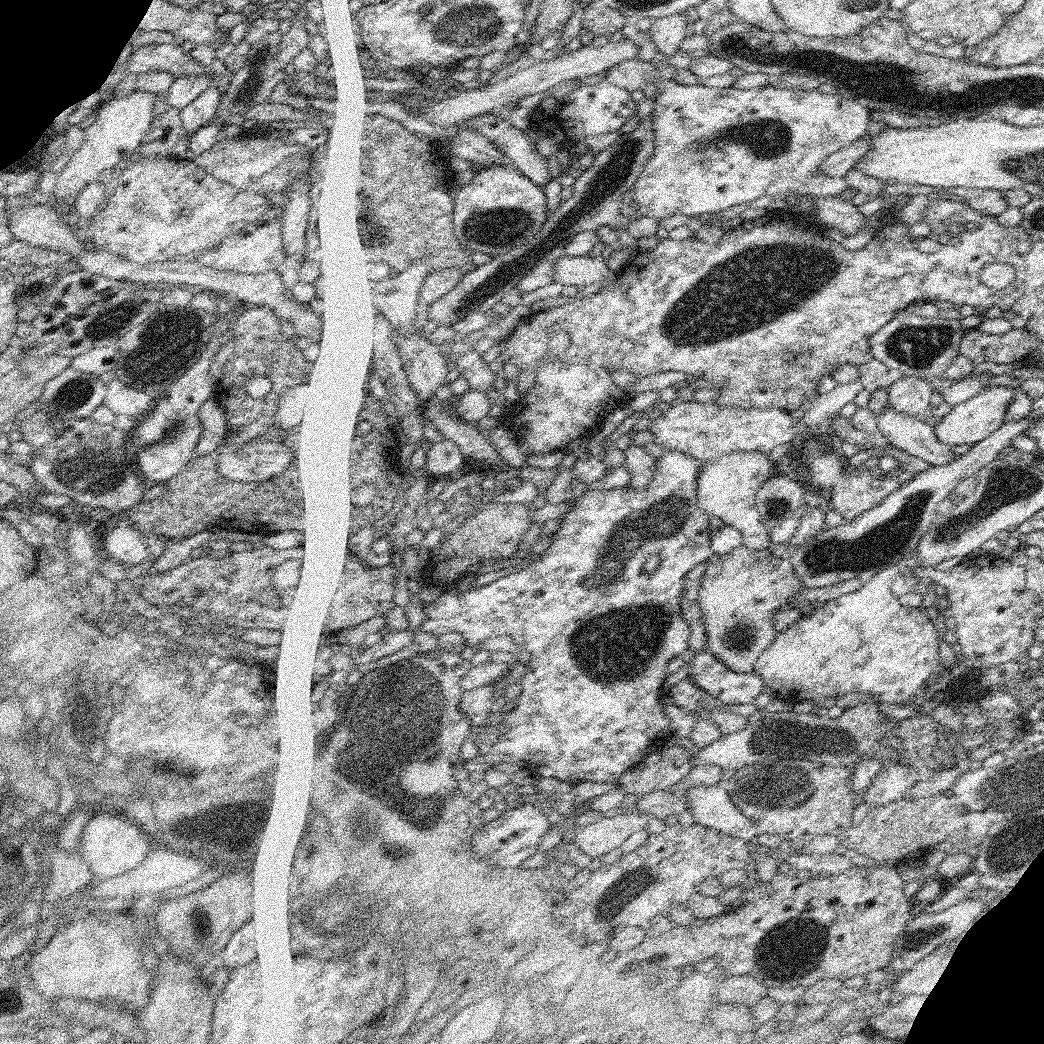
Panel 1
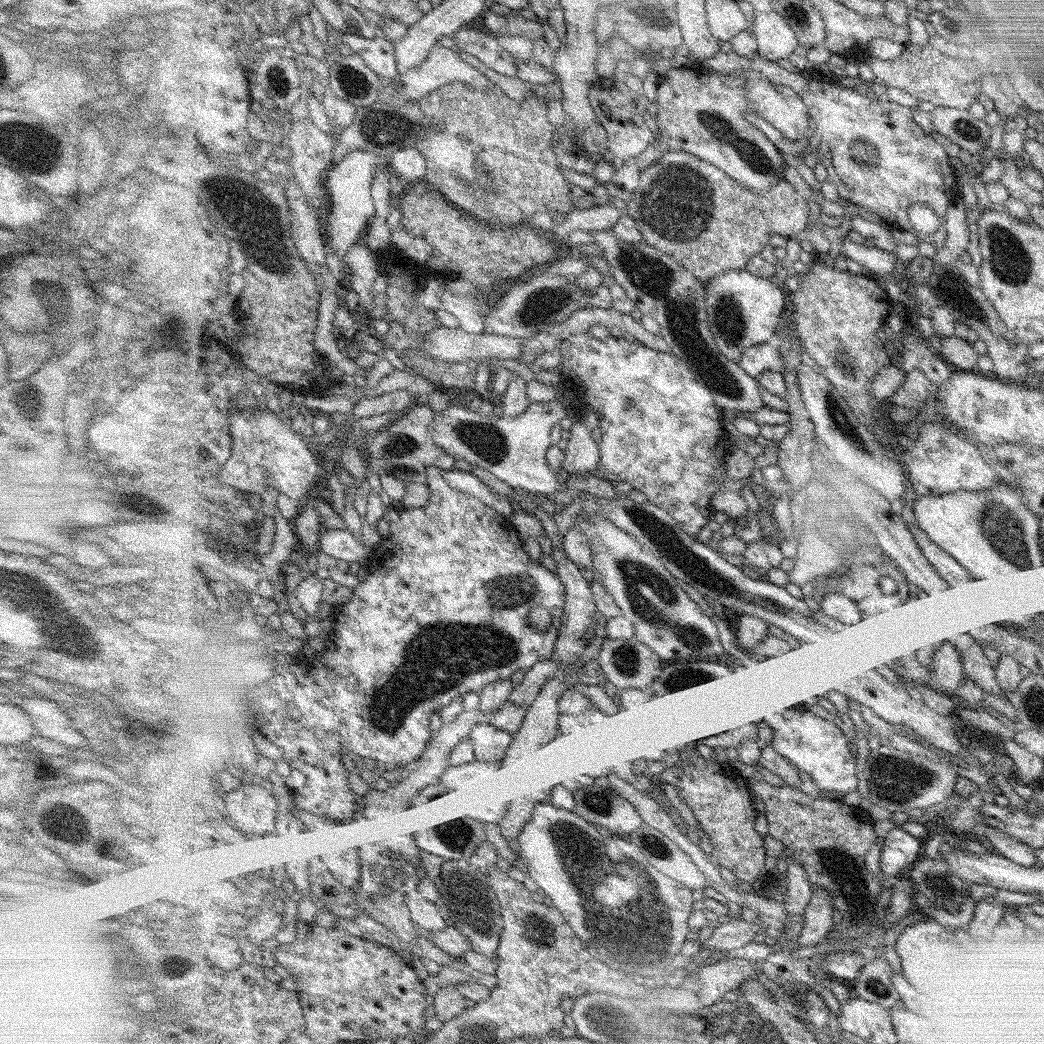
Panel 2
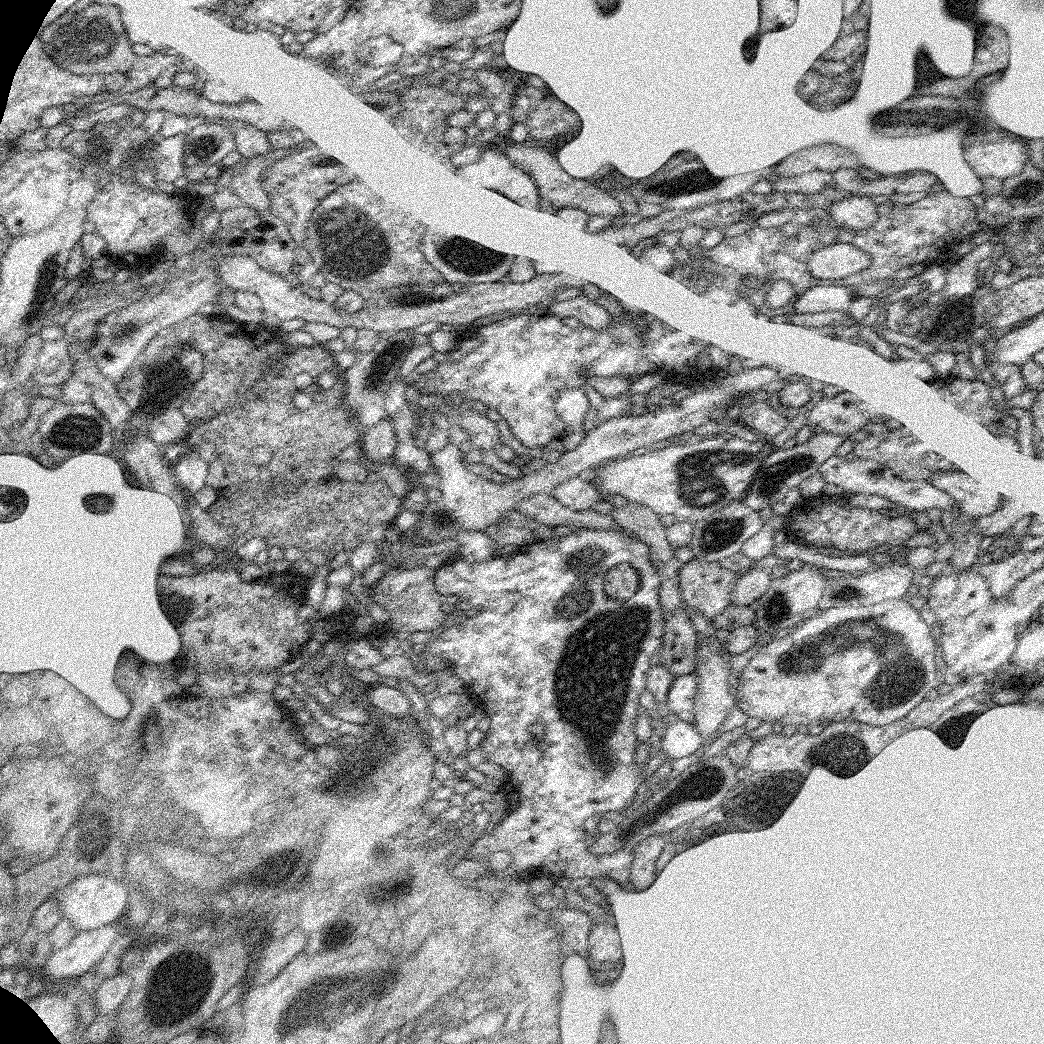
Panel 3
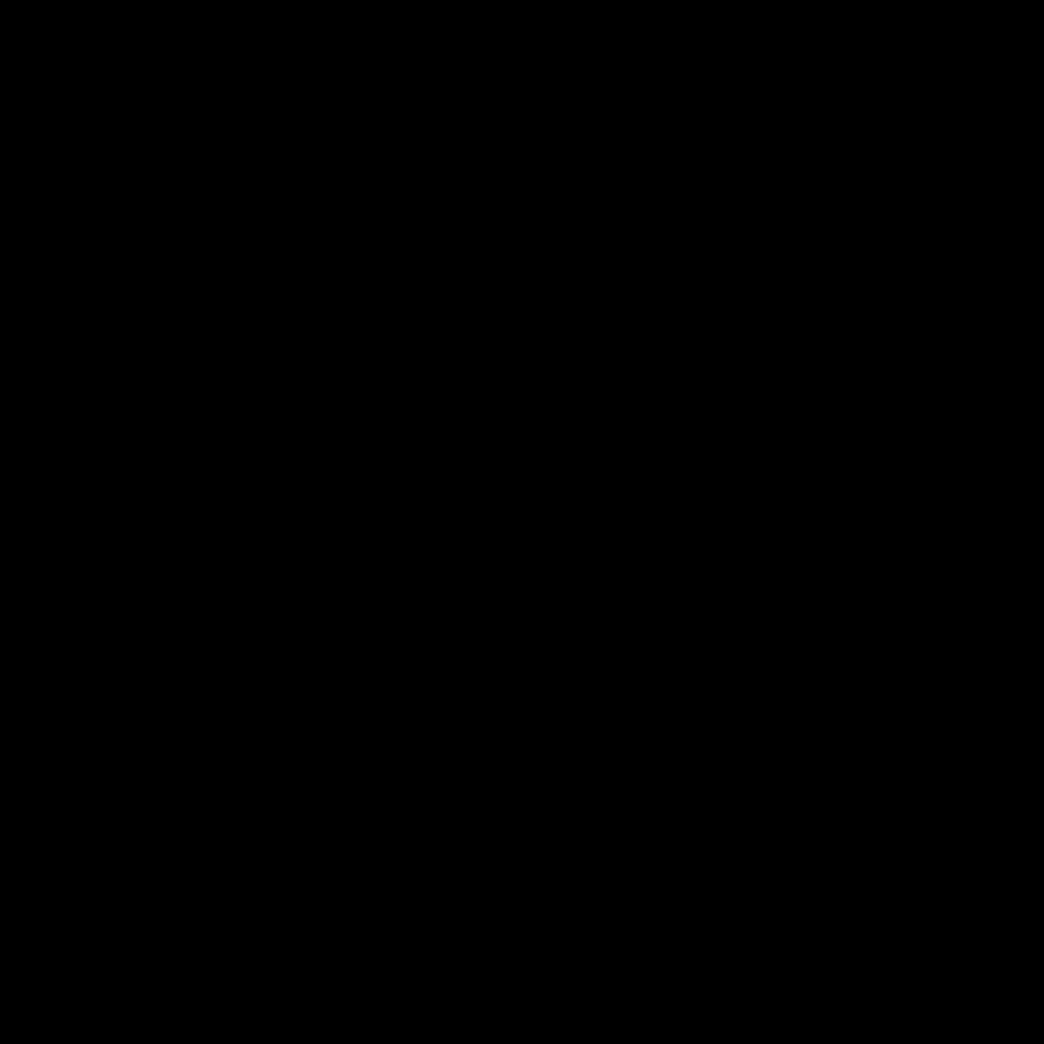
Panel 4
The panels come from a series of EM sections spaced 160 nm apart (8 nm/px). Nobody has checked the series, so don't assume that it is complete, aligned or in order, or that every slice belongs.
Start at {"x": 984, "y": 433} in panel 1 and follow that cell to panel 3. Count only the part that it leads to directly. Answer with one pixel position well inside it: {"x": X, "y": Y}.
{"x": 1019, "y": 346}

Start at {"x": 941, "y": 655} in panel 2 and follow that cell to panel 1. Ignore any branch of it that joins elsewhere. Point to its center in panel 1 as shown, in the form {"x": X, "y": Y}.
{"x": 848, "y": 218}

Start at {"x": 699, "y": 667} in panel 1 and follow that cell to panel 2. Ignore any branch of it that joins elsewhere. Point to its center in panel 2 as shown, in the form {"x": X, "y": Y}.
{"x": 491, "y": 744}

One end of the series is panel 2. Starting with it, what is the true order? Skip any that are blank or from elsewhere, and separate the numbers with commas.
2, 3, 1

